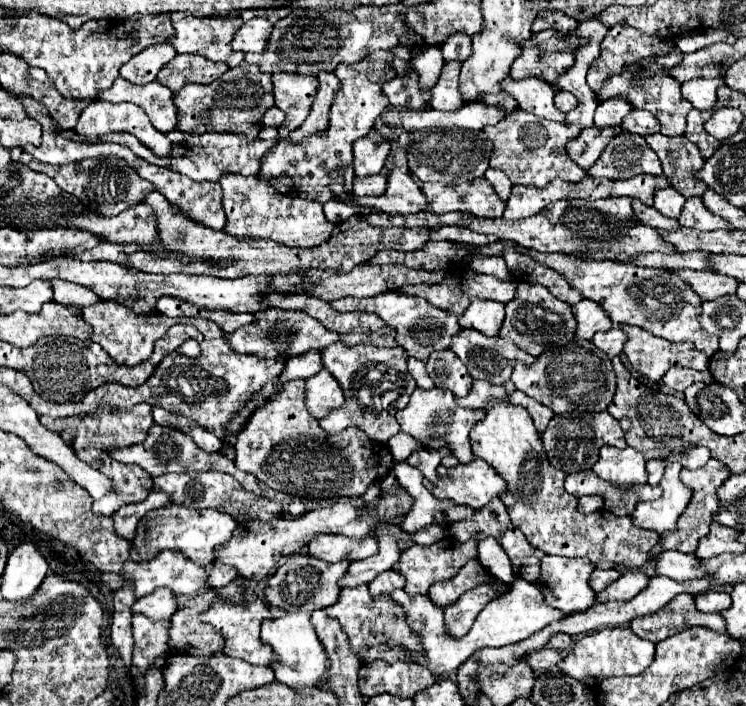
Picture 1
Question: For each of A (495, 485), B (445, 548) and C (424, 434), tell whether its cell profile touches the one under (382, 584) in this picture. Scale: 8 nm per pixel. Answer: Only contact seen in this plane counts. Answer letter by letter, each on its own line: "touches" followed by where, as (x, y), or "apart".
A: apart
B: touches (400, 575)
C: apart

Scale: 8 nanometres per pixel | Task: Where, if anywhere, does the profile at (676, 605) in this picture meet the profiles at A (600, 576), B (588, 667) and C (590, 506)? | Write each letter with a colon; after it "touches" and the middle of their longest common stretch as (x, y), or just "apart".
A: apart
B: touches (641, 637)
C: apart

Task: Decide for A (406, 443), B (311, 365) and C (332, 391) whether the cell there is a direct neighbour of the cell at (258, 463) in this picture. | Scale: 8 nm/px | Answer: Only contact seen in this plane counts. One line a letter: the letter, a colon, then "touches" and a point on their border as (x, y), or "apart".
A: touches (390, 451)
B: touches (287, 383)
C: touches (306, 406)

